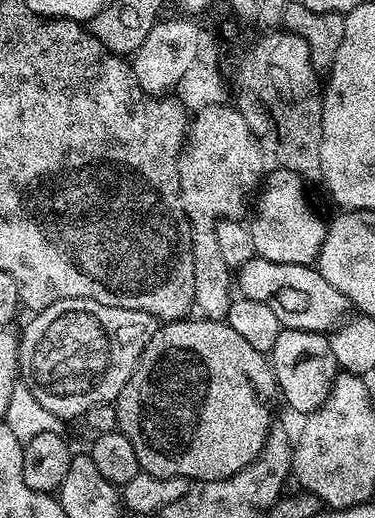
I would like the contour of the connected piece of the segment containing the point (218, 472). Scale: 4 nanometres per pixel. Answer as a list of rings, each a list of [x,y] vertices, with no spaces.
[[[187,317],[184,319],[175,319],[166,321],[159,326],[158,331],[148,341],[147,347],[139,357],[138,364],[127,383],[113,404],[118,418],[118,430],[128,441],[132,441],[132,450],[136,452],[136,461],[140,461],[143,471],[156,477],[184,477],[191,481],[207,483],[208,481],[220,481],[221,479],[230,479],[240,469],[244,469],[254,459],[257,459],[262,451],[262,446],[266,444],[266,439],[270,436],[272,420],[270,420],[270,402],[276,399],[276,384],[274,381],[274,370],[270,368],[270,360],[265,354],[252,349],[248,342],[244,341],[232,329],[226,321],[216,319],[203,319],[201,317]]]

